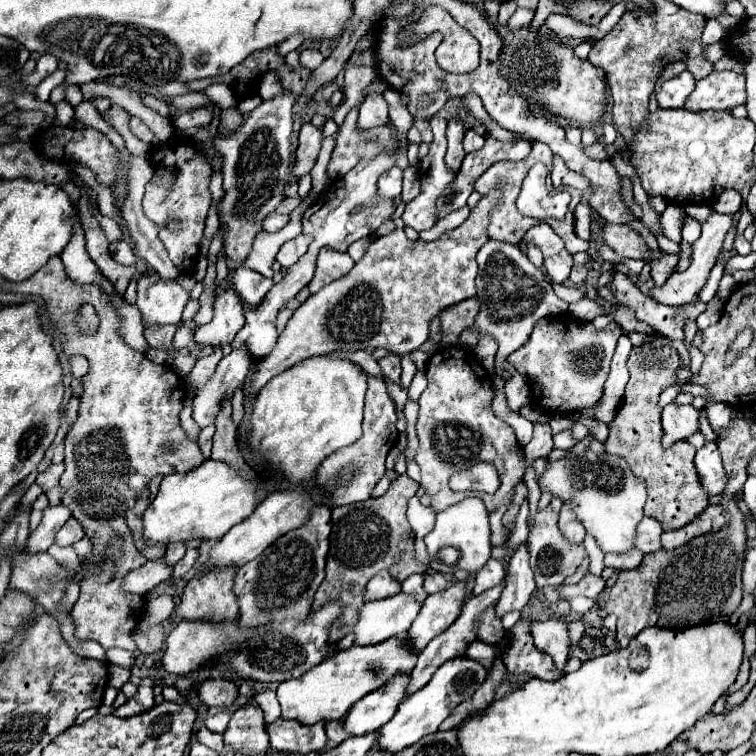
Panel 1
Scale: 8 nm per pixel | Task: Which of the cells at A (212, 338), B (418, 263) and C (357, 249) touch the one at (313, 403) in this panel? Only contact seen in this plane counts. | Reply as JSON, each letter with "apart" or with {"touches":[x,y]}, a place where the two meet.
{"A":"apart","B":{"touches":[291,366]},"C":"apart"}

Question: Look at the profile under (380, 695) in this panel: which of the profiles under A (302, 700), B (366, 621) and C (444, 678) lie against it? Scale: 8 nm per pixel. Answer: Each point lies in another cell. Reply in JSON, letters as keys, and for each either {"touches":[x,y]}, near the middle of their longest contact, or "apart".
{"A":{"touches":[376,688]},"B":"apart","C":{"touches":[394,713]}}

